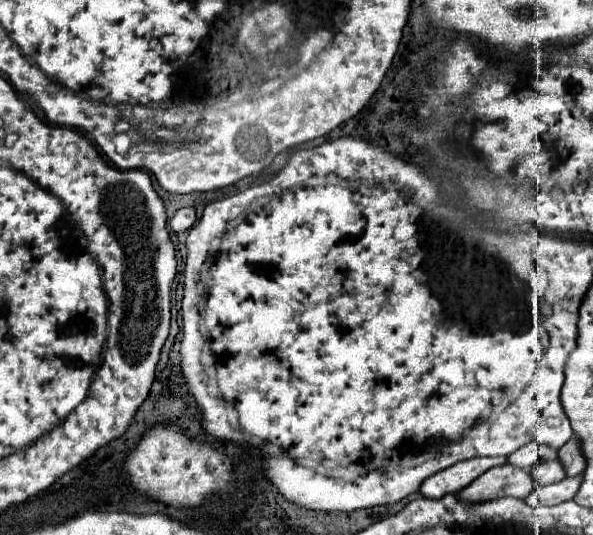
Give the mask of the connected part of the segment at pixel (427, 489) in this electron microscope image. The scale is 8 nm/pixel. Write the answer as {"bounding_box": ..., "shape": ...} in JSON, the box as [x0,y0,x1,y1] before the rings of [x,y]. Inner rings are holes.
{"bounding_box":[421,457,507,499],"shape":[[[479,457],[479,459],[459,461],[457,465],[443,469],[433,477],[425,479],[421,485],[421,493],[429,499],[439,499],[447,493],[459,493],[463,487],[473,483],[487,469],[505,465],[505,463],[507,463],[505,457]]]}

